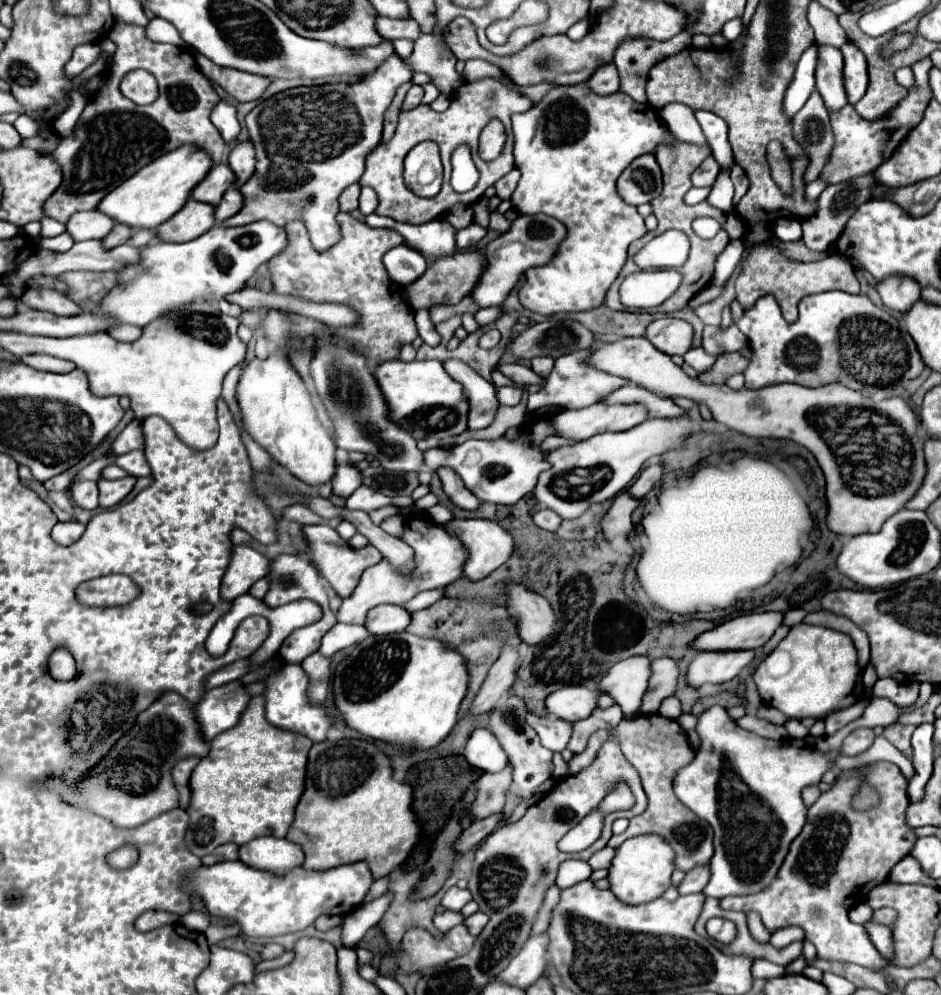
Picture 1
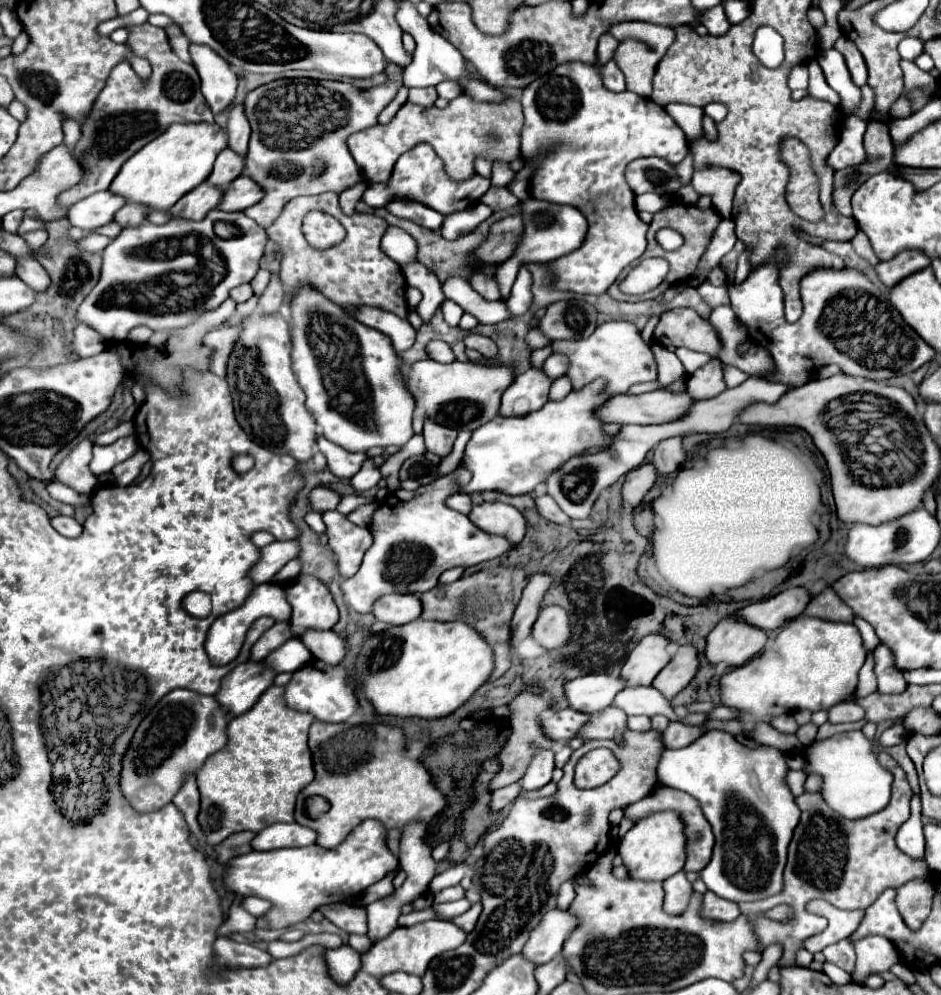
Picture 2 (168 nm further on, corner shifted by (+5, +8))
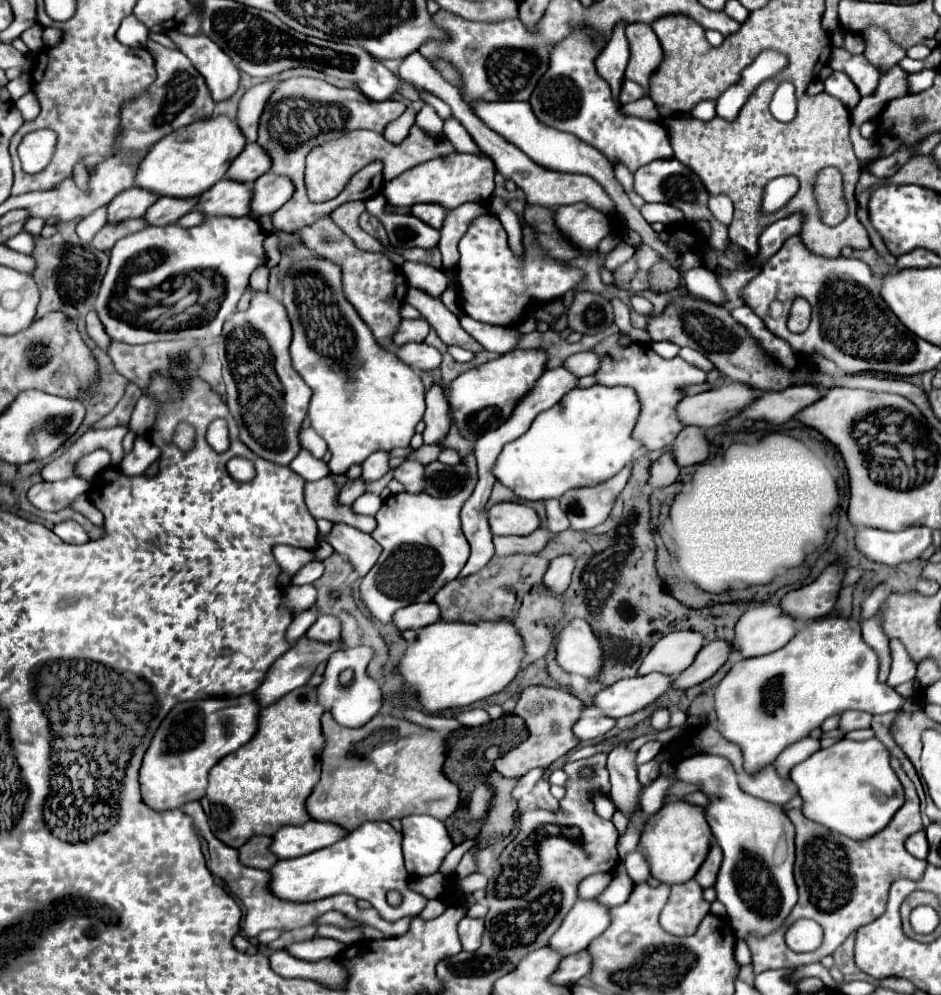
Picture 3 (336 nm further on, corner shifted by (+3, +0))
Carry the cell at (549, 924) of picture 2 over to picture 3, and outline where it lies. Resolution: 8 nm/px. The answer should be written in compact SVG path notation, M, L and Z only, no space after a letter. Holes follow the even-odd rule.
M580 899L564 917L560 929L552 935L550 945L562 955L586 949L592 939L602 935L610 925L610 909L596 899Z

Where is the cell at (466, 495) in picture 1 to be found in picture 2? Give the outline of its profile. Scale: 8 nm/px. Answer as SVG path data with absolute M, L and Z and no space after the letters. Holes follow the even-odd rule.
M424 421L424 439L426 439L426 449L438 455L440 459L448 457L452 451L452 445L456 441L456 429L442 427L434 421Z

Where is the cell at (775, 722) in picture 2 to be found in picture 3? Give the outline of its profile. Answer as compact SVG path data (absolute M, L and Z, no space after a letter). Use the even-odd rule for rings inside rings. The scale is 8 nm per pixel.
M806 737L794 745L790 745L788 749L782 751L782 755L776 759L774 767L776 767L776 773L780 777L790 777L790 769L794 765L798 765L800 761L804 761L808 755L816 753L820 749L820 741L818 739L812 739L812 737Z

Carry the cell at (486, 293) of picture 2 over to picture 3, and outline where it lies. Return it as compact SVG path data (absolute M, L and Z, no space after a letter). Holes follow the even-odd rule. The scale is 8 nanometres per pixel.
M486 213L476 217L466 235L460 239L460 261L456 265L458 301L462 311L472 319L488 325L510 327L524 317L528 307L540 305L542 301L548 303L560 299L586 277L582 269L564 267L560 261L548 257L548 253L540 249L536 241L536 231L528 223L522 225L522 235L524 255L518 257L508 245L508 235L500 219Z

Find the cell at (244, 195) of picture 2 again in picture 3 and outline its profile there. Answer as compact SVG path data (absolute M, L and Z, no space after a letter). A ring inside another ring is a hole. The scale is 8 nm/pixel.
M266 173L254 183L256 197L252 199L252 213L256 217L278 211L288 197L294 195L294 183L290 177L282 177L276 173Z

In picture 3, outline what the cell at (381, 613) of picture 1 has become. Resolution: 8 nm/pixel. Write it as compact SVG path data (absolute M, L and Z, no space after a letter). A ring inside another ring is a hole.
M434 601L424 603L424 605L408 605L400 609L394 617L394 625L402 631L406 629L422 629L426 625L432 625L440 619L440 609Z

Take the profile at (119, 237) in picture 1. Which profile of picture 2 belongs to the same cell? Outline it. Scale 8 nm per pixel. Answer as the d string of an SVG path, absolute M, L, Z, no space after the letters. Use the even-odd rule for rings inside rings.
M126 203L126 205L116 213L114 221L116 221L122 229L126 229L126 227L138 227L138 225L144 223L146 213L148 213L148 209L142 209L142 205L130 205L130 203Z

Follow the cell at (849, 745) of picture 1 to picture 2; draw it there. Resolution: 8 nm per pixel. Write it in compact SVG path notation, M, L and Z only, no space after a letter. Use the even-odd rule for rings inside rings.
M862 731L838 733L830 739L814 741L808 747L806 759L806 773L818 773L824 777L824 785L820 789L822 797L826 797L826 803L846 819L868 817L888 805L892 775L880 767L878 757L874 753L874 745L864 737Z

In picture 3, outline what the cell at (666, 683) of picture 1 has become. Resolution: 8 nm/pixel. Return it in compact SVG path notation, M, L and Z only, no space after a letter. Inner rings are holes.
M710 641L708 645L704 645L704 649L698 653L696 661L678 675L676 679L676 689L690 689L706 679L710 679L730 657L730 653L734 651L732 643L726 641Z

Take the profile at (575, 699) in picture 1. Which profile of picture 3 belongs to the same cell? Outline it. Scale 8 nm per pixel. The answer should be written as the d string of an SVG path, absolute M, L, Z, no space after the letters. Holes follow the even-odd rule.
M650 673L634 679L622 679L612 687L602 689L596 695L596 705L602 707L608 717L620 719L624 715L636 713L652 705L656 699L660 699L666 691L674 687L674 679L676 677L664 673Z

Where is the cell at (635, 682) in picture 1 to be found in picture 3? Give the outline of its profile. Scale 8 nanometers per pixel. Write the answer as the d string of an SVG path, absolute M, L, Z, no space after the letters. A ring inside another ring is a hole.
M680 631L680 633L664 635L646 655L640 667L640 675L648 675L656 671L668 675L680 675L684 669L692 665L704 643L706 637L696 631Z

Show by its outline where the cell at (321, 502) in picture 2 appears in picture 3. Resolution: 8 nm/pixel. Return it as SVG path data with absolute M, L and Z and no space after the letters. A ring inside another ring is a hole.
M362 477L350 479L350 481L342 487L342 491L340 491L340 495L338 495L338 501L344 503L344 505L352 505L362 493L366 493L366 483L364 483L364 479L362 479Z

